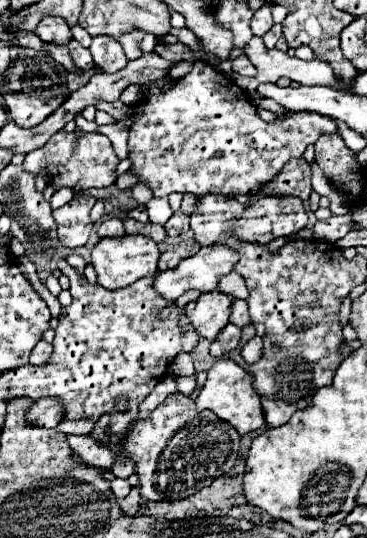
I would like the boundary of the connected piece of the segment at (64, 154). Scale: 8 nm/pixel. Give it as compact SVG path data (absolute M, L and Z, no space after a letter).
M59 130L55 136L51 136L47 140L47 144L43 144L37 150L31 150L25 156L23 168L27 172L31 172L33 176L51 176L51 182L57 190L65 188L65 186L67 188L79 186L81 190L89 190L89 188L111 186L115 182L113 170L115 170L117 162L119 162L119 158L115 156L113 146L111 146L107 136L103 136L99 132Z

